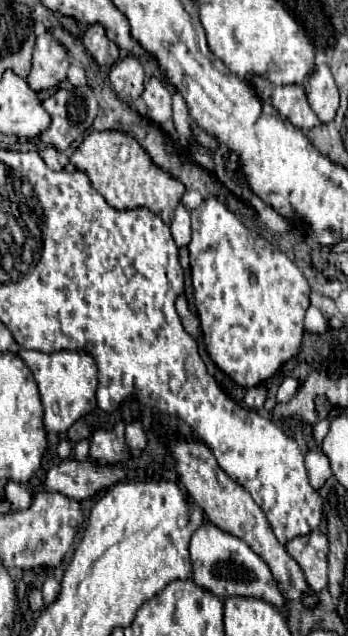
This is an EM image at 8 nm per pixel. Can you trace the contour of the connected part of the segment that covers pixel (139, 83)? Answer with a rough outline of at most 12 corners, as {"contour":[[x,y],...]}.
{"contour":[[126,56],[112,66],[116,96],[132,104],[144,92],[144,70]]}

